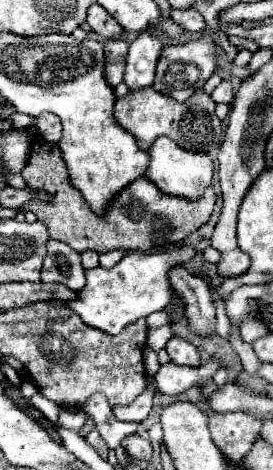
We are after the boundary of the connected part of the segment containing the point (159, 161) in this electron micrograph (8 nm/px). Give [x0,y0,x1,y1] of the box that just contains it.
[145,136,213,198]

